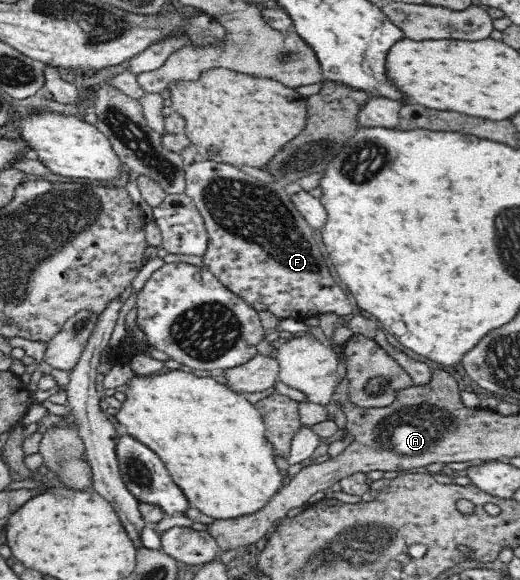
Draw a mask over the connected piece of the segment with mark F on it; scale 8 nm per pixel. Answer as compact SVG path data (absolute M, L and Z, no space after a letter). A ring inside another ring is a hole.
M204 160L185 167L185 193L194 201L208 233L202 266L254 311L268 310L278 319L295 318L298 322L326 312L339 316L354 313L346 292L330 275L314 239L314 229L284 192L284 186L254 178L231 164Z

